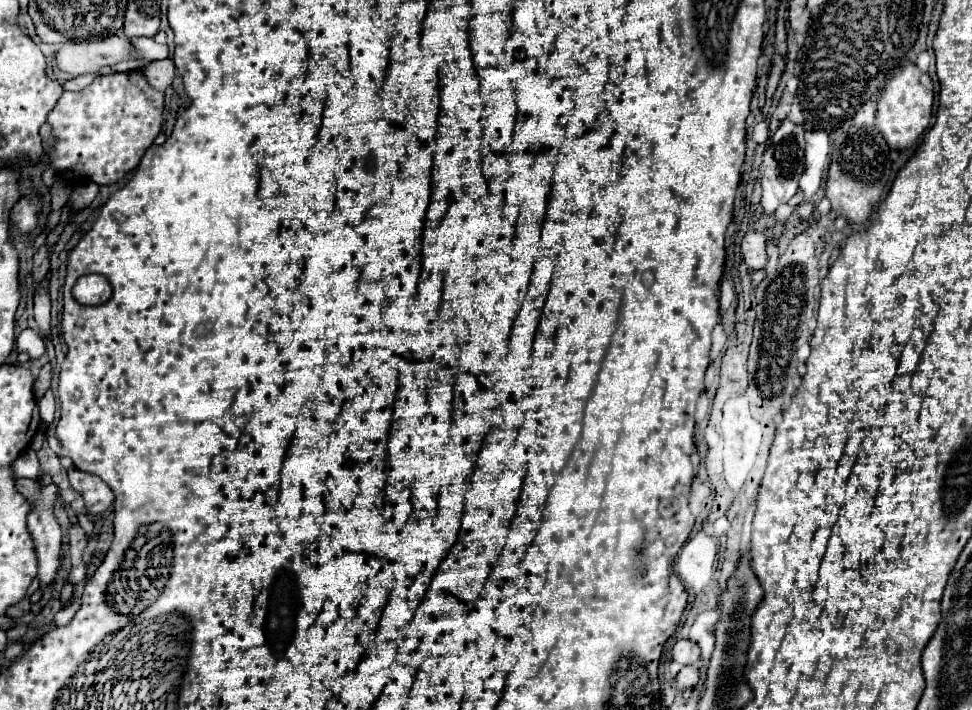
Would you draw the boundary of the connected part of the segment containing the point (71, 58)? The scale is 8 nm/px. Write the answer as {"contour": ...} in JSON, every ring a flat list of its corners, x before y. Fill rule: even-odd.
{"contour":[[112,34,104,40,82,40,66,42,56,54,56,66,70,76,80,76,96,72,102,66,114,66,126,60,134,52,134,46,128,38]]}

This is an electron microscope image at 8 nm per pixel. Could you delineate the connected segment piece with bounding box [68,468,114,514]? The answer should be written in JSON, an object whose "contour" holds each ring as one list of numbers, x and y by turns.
{"contour":[[70,468,68,478,70,478,72,488,80,492,80,496,84,498,88,514,102,514,104,510,112,506,114,492,98,476]]}

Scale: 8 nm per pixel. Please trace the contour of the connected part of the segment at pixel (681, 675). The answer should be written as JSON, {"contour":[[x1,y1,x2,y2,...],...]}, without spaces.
{"contour":[[684,666,676,676,676,684,680,688,692,688,692,686,698,684,698,680,700,680,700,674,694,666]]}

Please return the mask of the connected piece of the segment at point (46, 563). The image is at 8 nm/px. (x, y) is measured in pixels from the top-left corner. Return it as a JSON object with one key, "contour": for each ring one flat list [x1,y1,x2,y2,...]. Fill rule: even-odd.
{"contour":[[18,478,16,480,16,490,20,494,24,494,26,498,30,498,36,506,34,510,30,512,28,516,28,530,30,530,30,536,34,540,34,546,36,546,36,556,38,556,38,580,40,580,40,590,48,590,48,586,54,582,56,578,56,572,58,572,58,566,60,566,60,546,62,546,62,532,60,532,60,526,56,522,56,516,52,512,52,506,54,506,54,496,56,496,56,486,40,486,38,482,34,480,28,480,28,478]]}

